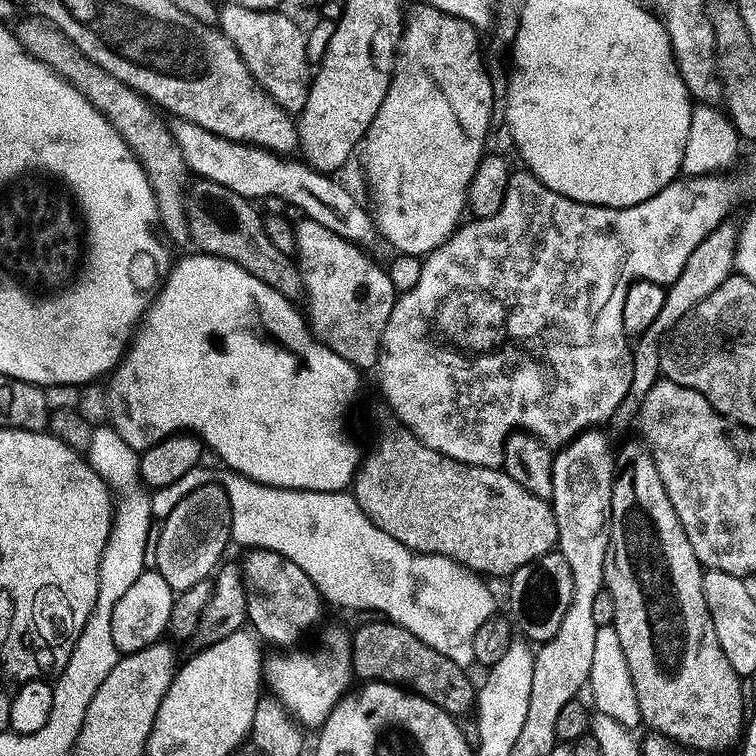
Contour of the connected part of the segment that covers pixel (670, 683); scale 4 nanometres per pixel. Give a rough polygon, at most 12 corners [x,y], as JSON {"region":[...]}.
{"region":[[648,445],[618,448],[604,559],[641,721],[739,745],[742,677]]}

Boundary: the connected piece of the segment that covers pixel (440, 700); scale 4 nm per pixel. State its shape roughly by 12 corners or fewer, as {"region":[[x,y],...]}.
{"region":[[389,620],[351,635],[357,679],[407,688],[457,718],[465,669]]}

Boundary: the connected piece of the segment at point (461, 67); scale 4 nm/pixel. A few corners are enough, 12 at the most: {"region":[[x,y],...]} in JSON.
{"region":[[407,9],[358,148],[377,233],[460,227],[497,107],[477,31]]}

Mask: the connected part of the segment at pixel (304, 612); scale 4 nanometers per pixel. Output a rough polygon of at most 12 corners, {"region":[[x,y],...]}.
{"region":[[276,551],[241,559],[247,623],[292,648],[324,600]]}

